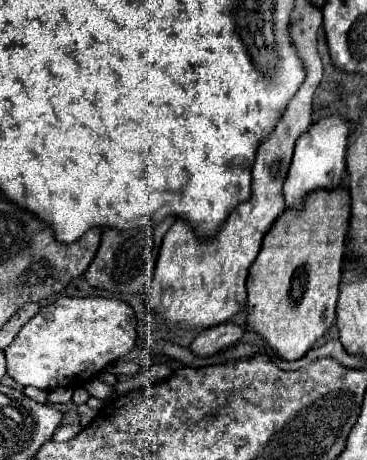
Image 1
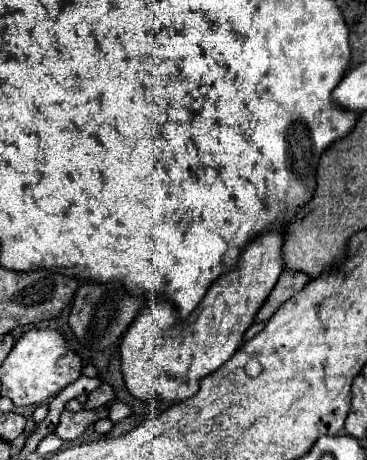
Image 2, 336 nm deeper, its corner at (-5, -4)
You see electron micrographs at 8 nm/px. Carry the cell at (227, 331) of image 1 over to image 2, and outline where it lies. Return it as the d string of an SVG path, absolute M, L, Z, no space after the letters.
M284 270L272 290L272 294L266 298L266 304L258 310L256 318L254 318L254 324L258 322L268 322L272 318L272 314L284 304L288 302L296 292L300 292L306 284L308 284L308 276L304 276L302 272L290 272L290 270Z

